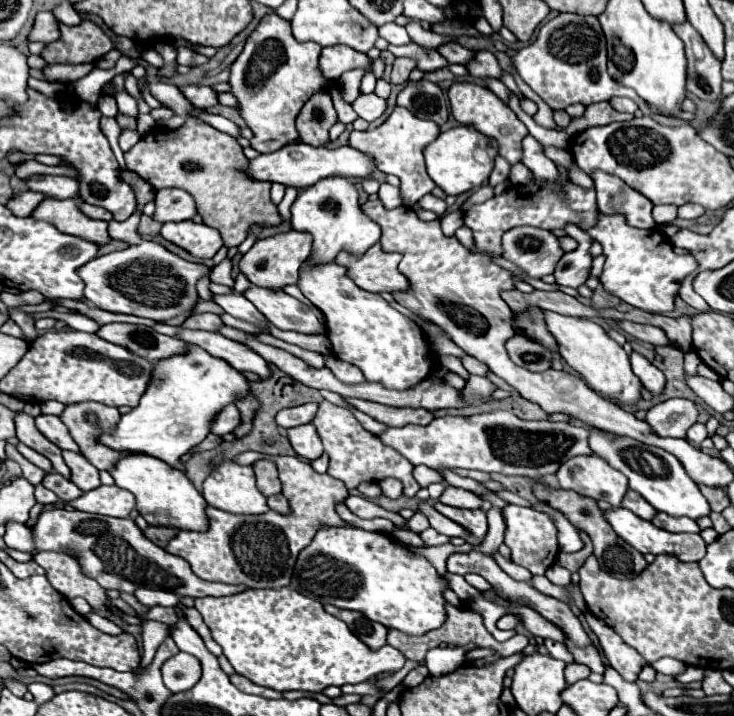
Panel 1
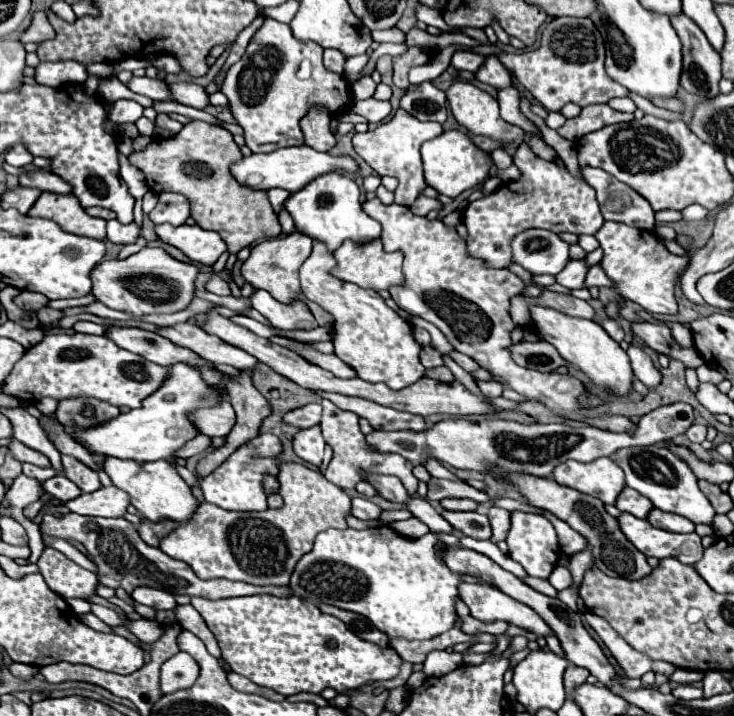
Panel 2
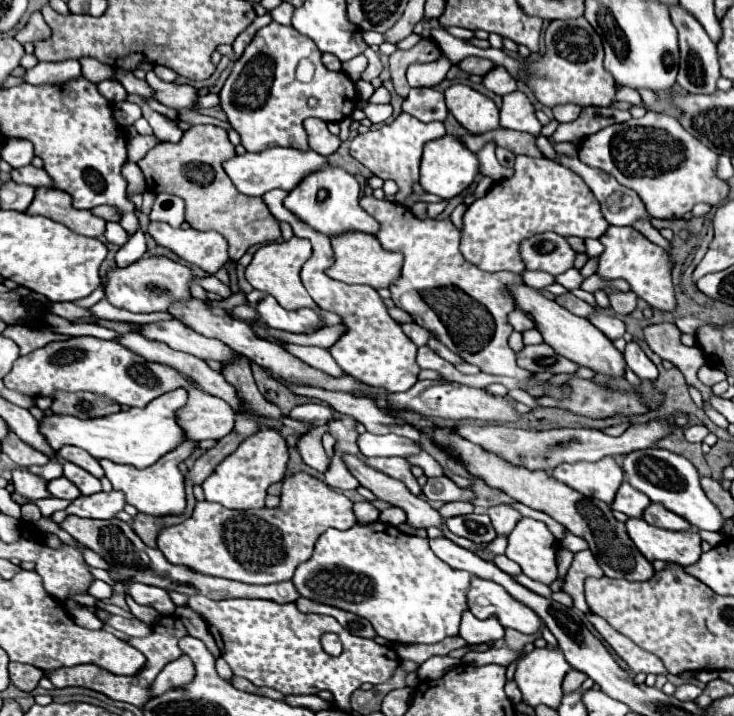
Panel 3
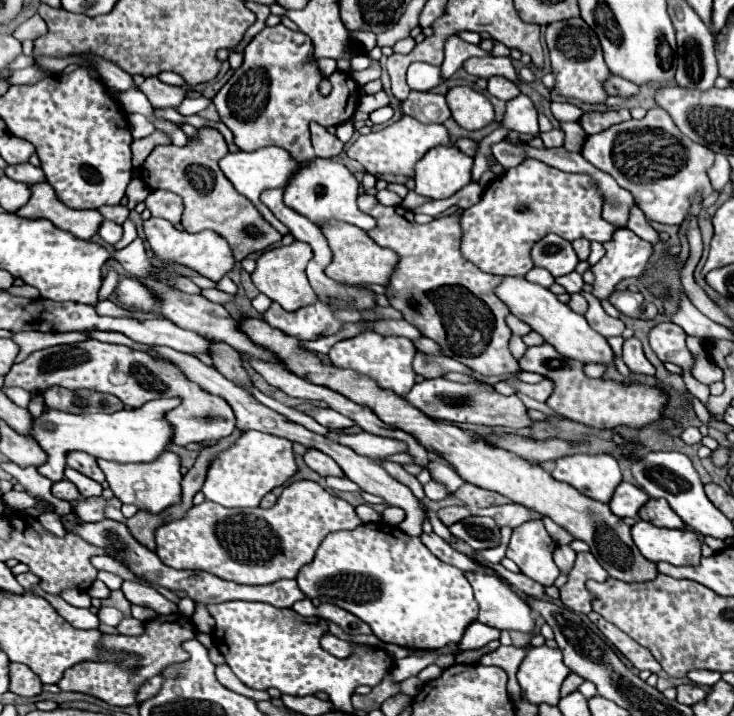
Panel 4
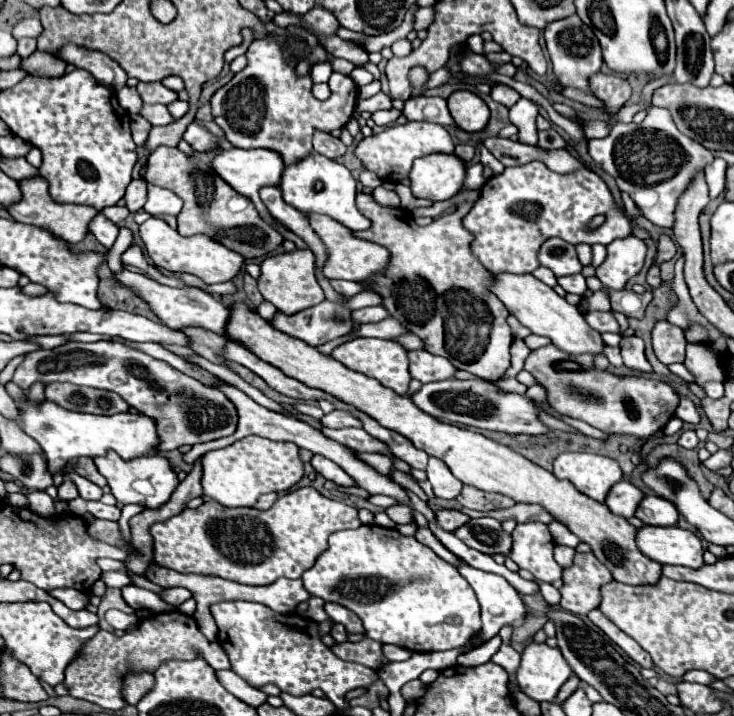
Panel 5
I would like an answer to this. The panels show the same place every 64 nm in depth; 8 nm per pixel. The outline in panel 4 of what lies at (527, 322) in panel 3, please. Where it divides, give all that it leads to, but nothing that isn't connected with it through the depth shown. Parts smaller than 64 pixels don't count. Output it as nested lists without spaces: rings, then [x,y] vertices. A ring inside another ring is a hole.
[[[510,314],[508,318],[506,318],[506,324],[510,326],[510,330],[514,332],[514,334],[518,334],[518,336],[524,336],[524,334],[528,334],[532,328],[526,324],[526,322],[522,322],[520,318],[516,318],[514,314]]]

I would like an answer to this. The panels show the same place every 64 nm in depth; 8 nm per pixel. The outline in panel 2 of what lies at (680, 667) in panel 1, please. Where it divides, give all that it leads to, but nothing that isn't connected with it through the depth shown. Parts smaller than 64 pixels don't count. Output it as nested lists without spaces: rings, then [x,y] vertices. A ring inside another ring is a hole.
[[[584,612],[584,618],[592,626],[592,630],[602,638],[604,646],[610,650],[610,654],[618,662],[620,670],[626,672],[628,678],[640,678],[648,670],[662,672],[666,676],[674,674],[674,670],[676,670],[674,664],[662,662],[662,660],[652,660],[652,658],[640,654],[630,644],[626,644],[626,640],[620,634],[616,634],[616,630],[610,628],[610,624],[604,618],[600,618],[600,616],[592,614],[592,612]]]

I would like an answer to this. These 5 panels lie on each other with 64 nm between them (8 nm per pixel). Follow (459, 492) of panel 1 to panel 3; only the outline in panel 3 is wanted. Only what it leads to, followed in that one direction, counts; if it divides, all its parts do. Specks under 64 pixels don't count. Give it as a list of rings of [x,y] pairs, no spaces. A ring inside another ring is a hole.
[[[446,502],[442,508],[440,508],[440,514],[444,518],[450,518],[450,516],[462,516],[462,514],[470,514],[474,512],[474,506],[470,502]]]

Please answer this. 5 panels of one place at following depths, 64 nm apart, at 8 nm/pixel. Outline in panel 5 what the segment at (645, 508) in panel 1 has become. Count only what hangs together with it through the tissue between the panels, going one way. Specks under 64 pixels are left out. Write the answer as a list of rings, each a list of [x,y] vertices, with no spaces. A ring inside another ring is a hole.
[[[622,480],[622,482],[618,482],[618,484],[612,486],[612,492],[608,494],[606,506],[616,516],[632,518],[642,498],[644,498],[644,492],[640,488],[636,488],[628,480]]]

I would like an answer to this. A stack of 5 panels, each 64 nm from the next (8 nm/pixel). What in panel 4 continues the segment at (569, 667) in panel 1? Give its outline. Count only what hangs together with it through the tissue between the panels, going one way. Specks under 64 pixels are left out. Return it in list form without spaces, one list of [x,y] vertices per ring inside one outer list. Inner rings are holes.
[[[570,672],[570,674],[566,676],[564,684],[562,684],[562,696],[570,694],[570,692],[576,692],[576,690],[578,690],[578,686],[580,686],[582,682],[584,682],[584,678],[580,678],[580,676],[576,676],[574,672]]]

